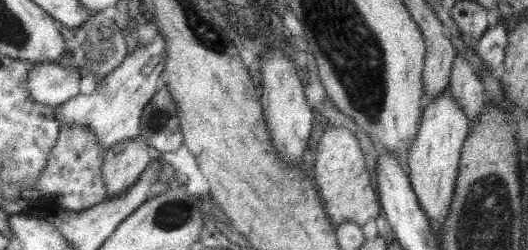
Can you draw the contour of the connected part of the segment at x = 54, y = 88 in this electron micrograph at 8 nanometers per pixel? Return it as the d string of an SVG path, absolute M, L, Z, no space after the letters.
M42 62L28 71L24 86L35 103L53 110L79 93L79 78L76 71L56 62Z

